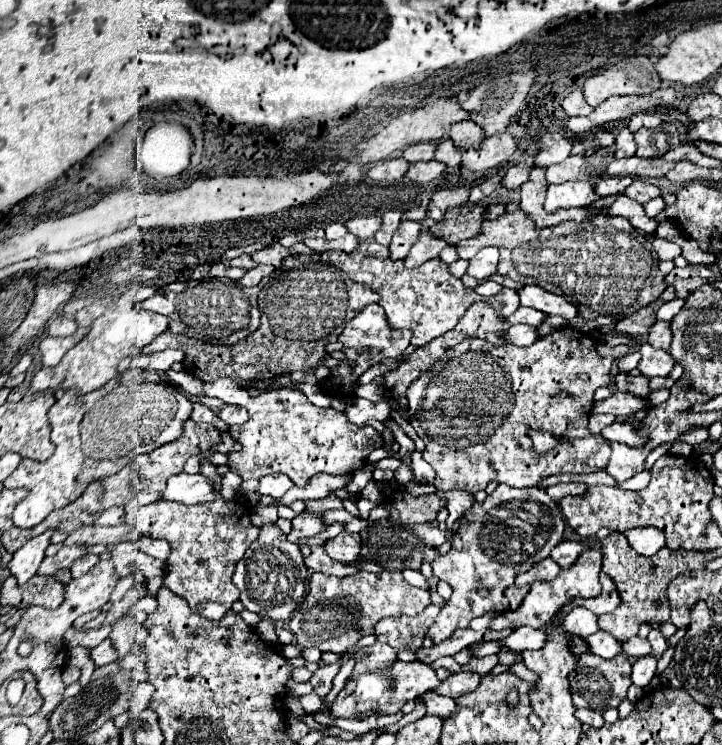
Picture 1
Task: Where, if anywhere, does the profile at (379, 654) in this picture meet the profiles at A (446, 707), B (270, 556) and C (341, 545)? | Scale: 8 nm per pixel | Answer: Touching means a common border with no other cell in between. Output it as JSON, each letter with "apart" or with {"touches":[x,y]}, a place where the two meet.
{"A":"apart","B":"apart","C":"apart"}

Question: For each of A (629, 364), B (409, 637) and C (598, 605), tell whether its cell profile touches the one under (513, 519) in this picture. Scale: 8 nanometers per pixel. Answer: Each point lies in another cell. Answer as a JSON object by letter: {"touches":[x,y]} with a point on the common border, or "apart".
{"A":"apart","B":{"touches":[434,621]},"C":"apart"}

